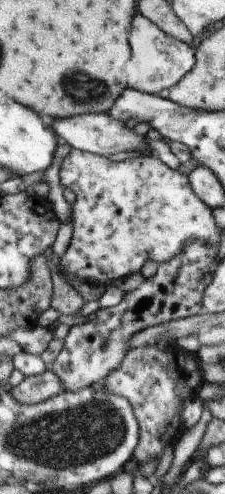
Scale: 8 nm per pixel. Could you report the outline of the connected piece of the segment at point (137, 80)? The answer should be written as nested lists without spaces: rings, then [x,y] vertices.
[[[136,16],[134,30],[132,30],[132,72],[128,74],[128,84],[131,89],[156,95],[164,89],[180,83],[180,79],[189,72],[194,63],[194,49],[184,44],[174,36],[168,36],[164,30],[160,30],[152,20],[146,16]]]

